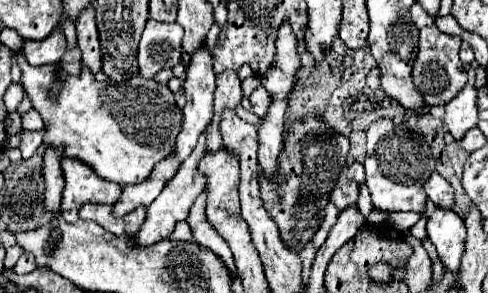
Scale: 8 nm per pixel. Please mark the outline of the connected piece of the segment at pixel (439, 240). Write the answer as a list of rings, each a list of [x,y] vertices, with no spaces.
[[[435,208],[427,218],[427,236],[435,244],[443,266],[457,274],[465,252],[465,224],[459,214]]]

